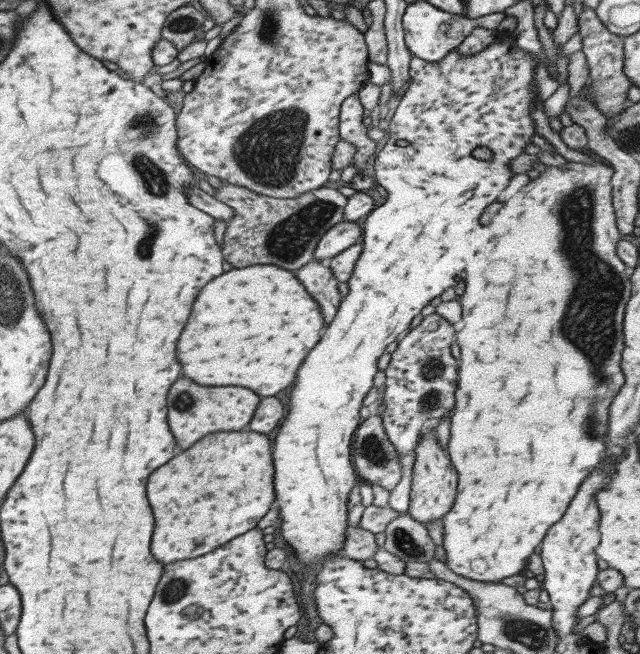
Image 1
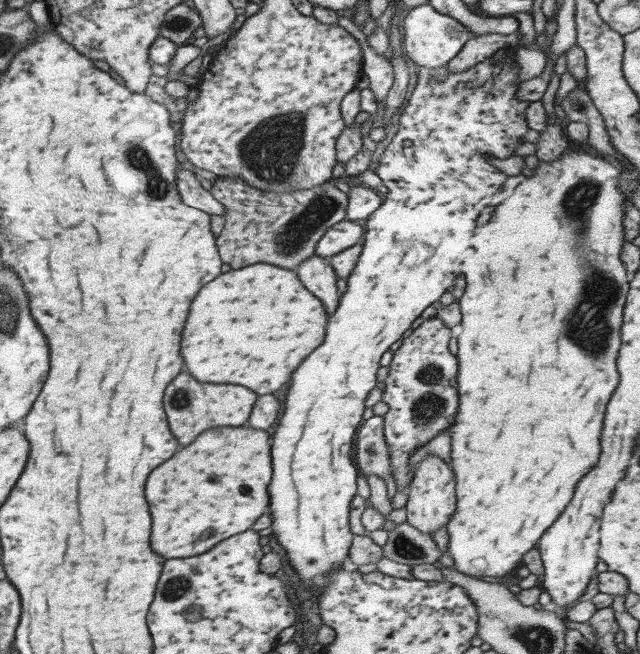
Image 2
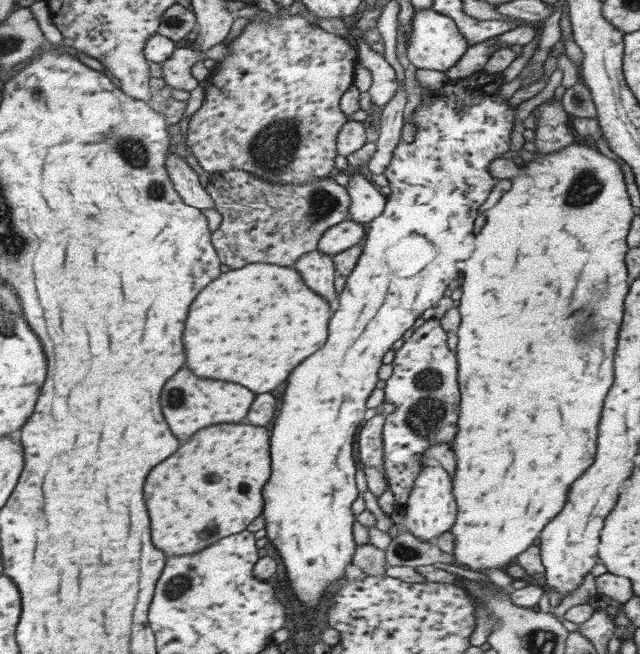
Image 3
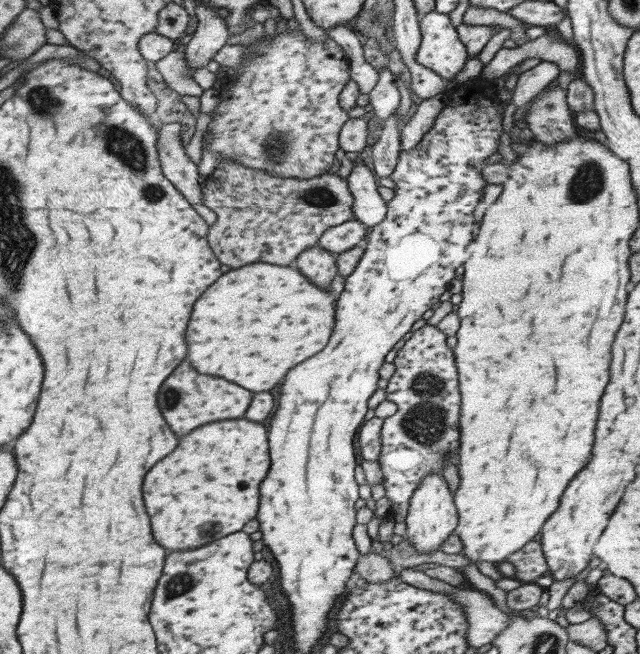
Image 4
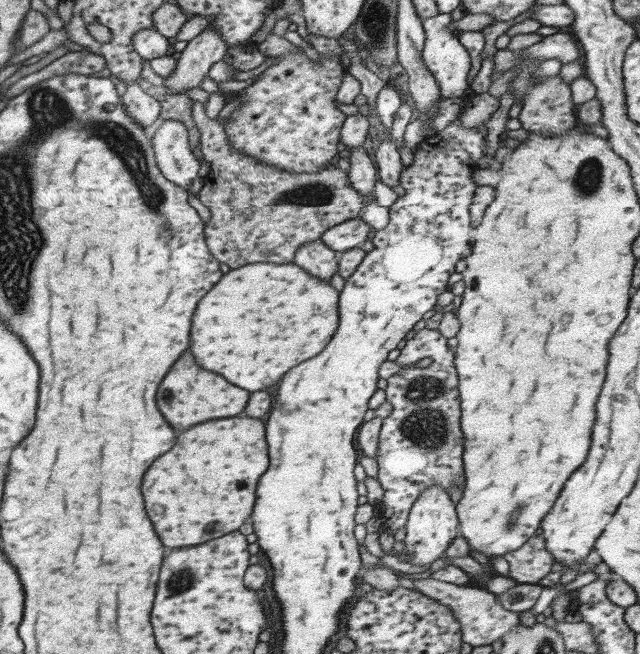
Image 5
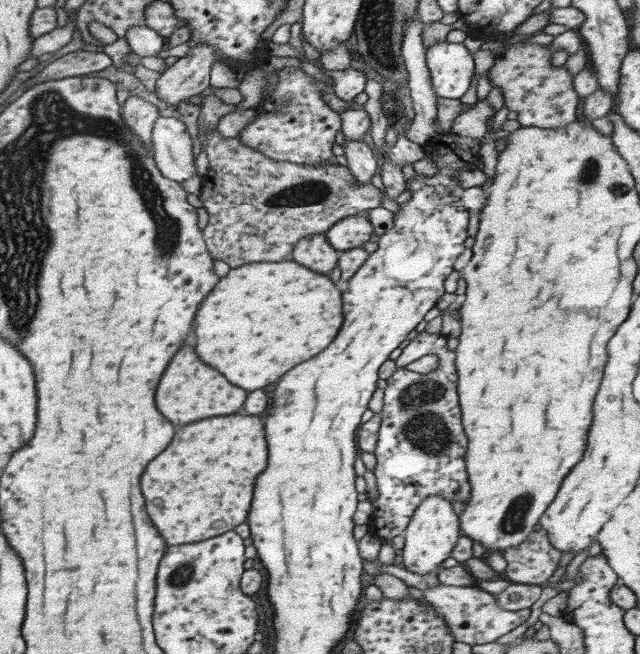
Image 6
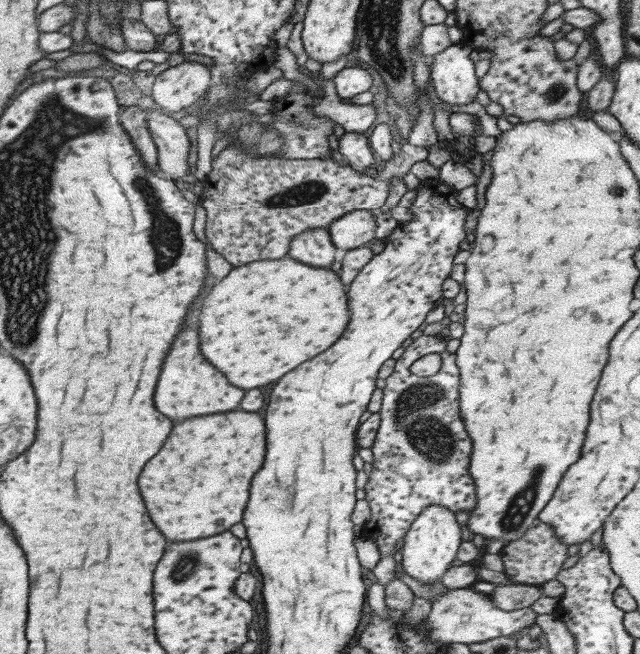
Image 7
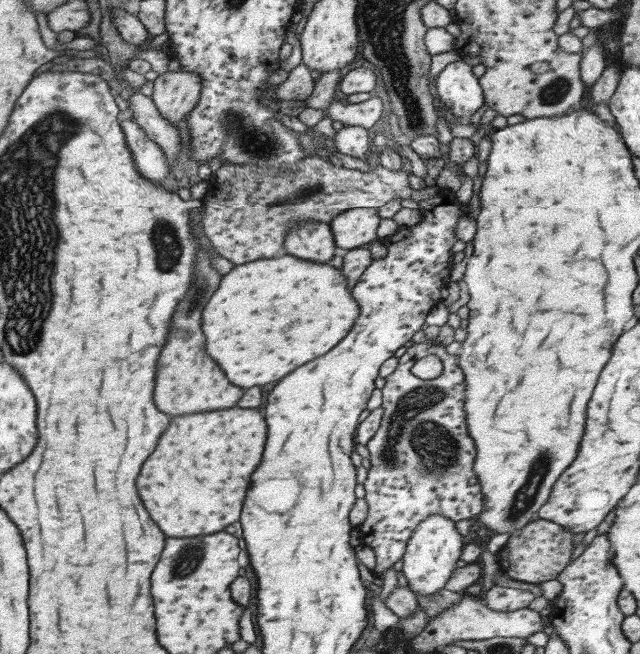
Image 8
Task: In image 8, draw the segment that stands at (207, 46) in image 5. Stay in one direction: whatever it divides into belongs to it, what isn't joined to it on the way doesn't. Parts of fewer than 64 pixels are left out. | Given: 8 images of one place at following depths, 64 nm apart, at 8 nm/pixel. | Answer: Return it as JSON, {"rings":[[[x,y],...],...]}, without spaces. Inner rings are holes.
{"rings":[[[165,71],[152,81],[150,98],[167,122],[177,126],[177,122],[185,117],[195,106],[201,90],[201,75],[195,71]]]}

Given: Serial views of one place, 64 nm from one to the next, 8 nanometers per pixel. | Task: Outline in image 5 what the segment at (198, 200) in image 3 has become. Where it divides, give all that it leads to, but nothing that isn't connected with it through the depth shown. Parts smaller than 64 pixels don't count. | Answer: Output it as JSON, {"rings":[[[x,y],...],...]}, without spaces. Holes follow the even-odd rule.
{"rings":[[[163,119],[151,138],[151,148],[163,178],[188,193],[200,166],[189,148],[185,126],[174,119]]]}

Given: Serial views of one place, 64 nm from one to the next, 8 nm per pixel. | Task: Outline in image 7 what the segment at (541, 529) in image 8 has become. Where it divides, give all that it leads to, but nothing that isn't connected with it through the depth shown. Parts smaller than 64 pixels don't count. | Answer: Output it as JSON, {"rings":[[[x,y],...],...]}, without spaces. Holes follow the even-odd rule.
{"rings":[[[539,523],[529,526],[517,540],[508,542],[500,550],[498,555],[503,564],[503,572],[513,583],[522,585],[540,586],[548,580],[556,578],[556,574],[561,568],[561,564],[567,558],[567,544],[559,542],[559,538],[553,534],[553,528],[547,524]]]}

